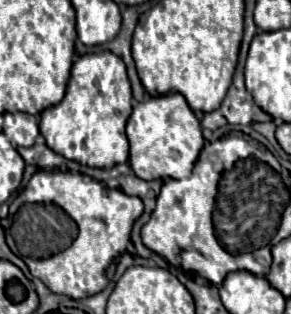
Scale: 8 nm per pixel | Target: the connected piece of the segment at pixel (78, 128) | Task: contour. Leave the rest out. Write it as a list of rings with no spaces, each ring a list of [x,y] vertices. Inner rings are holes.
[[[110,50],[86,54],[72,64],[64,100],[40,114],[40,134],[54,152],[68,160],[96,168],[110,168],[110,164],[128,160],[126,122],[130,112],[132,88],[122,58]]]

